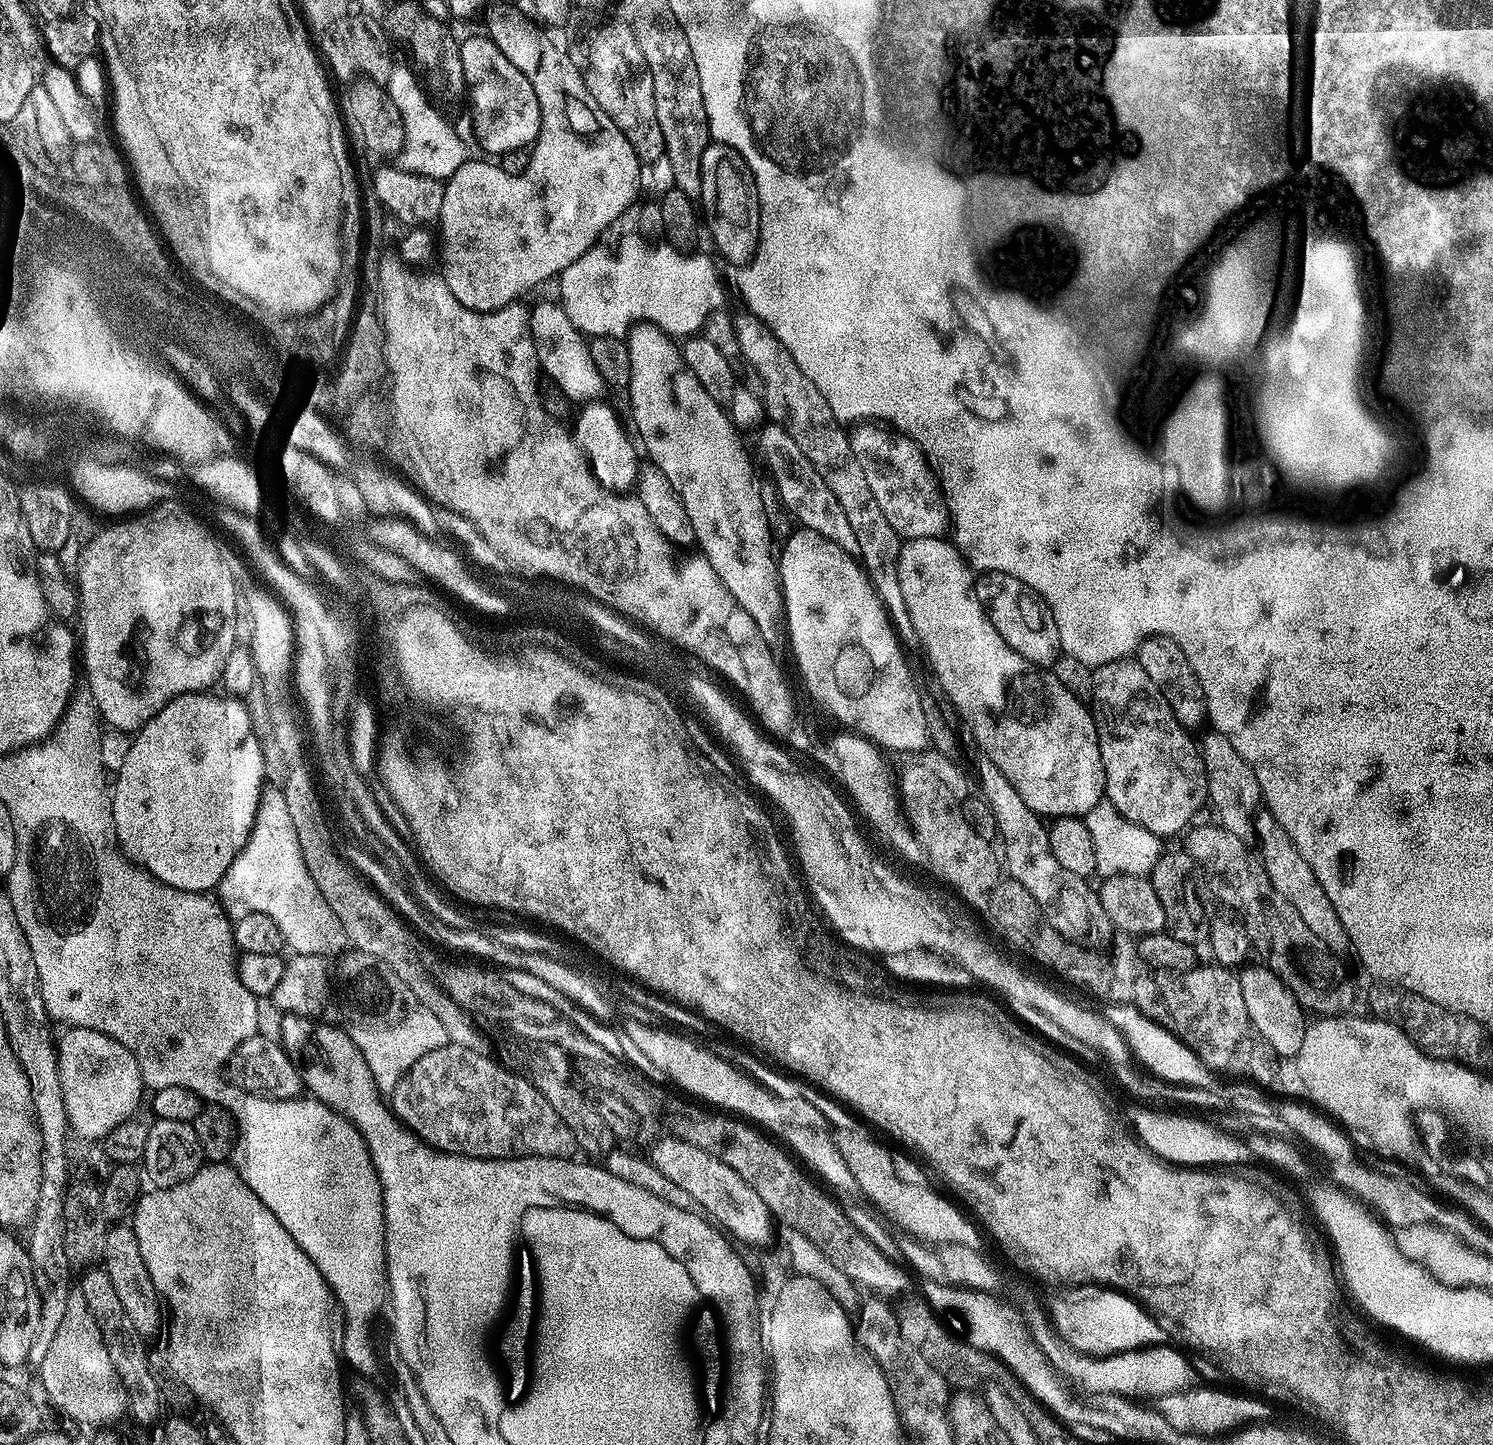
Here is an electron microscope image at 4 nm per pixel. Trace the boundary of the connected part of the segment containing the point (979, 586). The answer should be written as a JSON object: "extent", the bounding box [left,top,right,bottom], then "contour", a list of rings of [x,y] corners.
{"extent":[975,572,1062,669],"contour":[[[985,572],[977,575],[975,582],[978,602],[988,613],[994,630],[1002,634],[1006,646],[1022,654],[1025,662],[1033,668],[1051,669],[1060,659],[1062,649],[1058,638],[1058,626],[1043,600],[1032,589],[1018,582],[1018,578],[1010,578],[1010,574],[1005,572]]]}

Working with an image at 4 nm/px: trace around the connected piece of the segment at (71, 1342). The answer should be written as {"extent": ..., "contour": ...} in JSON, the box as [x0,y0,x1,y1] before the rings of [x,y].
{"extent":[39,1302,130,1424],"contour":[[[82,1302],[69,1303],[66,1318],[58,1326],[58,1334],[50,1346],[46,1358],[39,1364],[40,1380],[53,1402],[84,1424],[98,1424],[104,1418],[120,1416],[129,1411],[130,1397],[122,1386],[106,1354],[102,1334],[90,1318],[90,1310]]]}

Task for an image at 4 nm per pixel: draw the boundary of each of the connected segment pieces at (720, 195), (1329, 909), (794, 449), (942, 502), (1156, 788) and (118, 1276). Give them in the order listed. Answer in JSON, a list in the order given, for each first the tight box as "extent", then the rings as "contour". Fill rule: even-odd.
[{"extent":[698,143,760,266],"contour":[[[709,143],[702,154],[702,186],[698,197],[706,232],[712,235],[712,244],[720,251],[719,259],[728,264],[743,266],[754,258],[760,241],[760,203],[756,183],[746,162],[725,144]]]},{"extent":[1254,810,1350,953],"contour":[[[1260,810],[1254,817],[1254,836],[1257,841],[1260,839],[1258,855],[1264,862],[1264,869],[1270,882],[1274,882],[1274,890],[1278,890],[1278,894],[1282,894],[1282,898],[1286,898],[1286,902],[1290,902],[1290,906],[1294,906],[1294,910],[1302,914],[1302,922],[1306,922],[1312,933],[1322,938],[1322,942],[1326,942],[1331,952],[1347,953],[1350,945],[1342,920],[1338,918],[1330,898],[1326,898],[1326,890],[1322,890],[1318,878],[1314,878],[1314,870],[1310,870],[1306,858],[1298,854],[1298,846],[1294,846],[1290,834],[1282,830],[1282,826],[1272,817],[1271,812]]]},{"extent":[758,422,859,557],"contour":[[[771,422],[765,423],[758,434],[760,434],[760,452],[764,455],[764,464],[772,475],[770,480],[784,511],[795,523],[797,520],[800,528],[814,530],[814,534],[822,534],[822,538],[830,538],[830,542],[844,553],[857,557],[859,555],[858,542],[847,520],[847,515],[843,512],[843,507],[839,505],[834,490],[826,486],[814,462],[810,462],[810,458],[802,454],[798,442],[794,442],[794,438],[790,438],[790,434],[780,424]]]},{"extent":[850,422,950,541],"contour":[[[876,422],[861,423],[851,433],[850,439],[852,454],[862,466],[870,494],[874,494],[878,506],[882,506],[886,522],[894,526],[901,541],[941,539],[950,528],[948,501],[944,499],[939,479],[920,445],[908,436]]]},{"extent":[1090,658,1208,838],"contour":[[[1125,658],[1106,662],[1093,671],[1090,711],[1098,730],[1107,803],[1112,804],[1118,814],[1144,827],[1152,835],[1167,838],[1178,835],[1180,831],[1183,833],[1208,800],[1204,759],[1200,757],[1197,741],[1192,741],[1193,733],[1180,725],[1178,718],[1174,718],[1170,702],[1166,702],[1162,690],[1158,690],[1158,686],[1150,682],[1150,674],[1142,670],[1139,660]]]},{"extent":[101,1224,164,1338],"contour":[[[116,1224],[105,1233],[101,1259],[102,1267],[113,1283],[117,1297],[125,1307],[126,1314],[133,1320],[134,1330],[145,1338],[151,1338],[159,1330],[161,1333],[164,1326],[164,1306],[142,1259],[137,1236],[133,1234],[129,1225]]]}]

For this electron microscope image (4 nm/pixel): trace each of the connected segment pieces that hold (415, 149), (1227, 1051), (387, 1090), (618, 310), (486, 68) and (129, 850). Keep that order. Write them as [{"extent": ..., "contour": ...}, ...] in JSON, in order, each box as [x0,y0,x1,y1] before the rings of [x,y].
[{"extent":[386,63,469,177],"contour":[[[393,63],[390,82],[386,85],[388,97],[394,106],[398,106],[398,114],[402,114],[404,145],[398,157],[399,167],[416,176],[452,177],[458,166],[469,163],[468,148],[460,141],[459,134],[440,117],[436,109],[439,107],[430,99],[421,77],[407,63],[404,64]]]},{"extent":[1158,962,1250,1072],"contour":[[[1208,962],[1208,965],[1203,968],[1203,966],[1197,966],[1195,968],[1190,969],[1189,972],[1178,972],[1167,977],[1168,980],[1159,985],[1158,993],[1161,999],[1164,1000],[1166,1010],[1168,1011],[1167,1023],[1170,1025],[1172,1032],[1175,1033],[1177,1039],[1179,1039],[1182,1043],[1185,1044],[1186,1047],[1189,1047],[1190,1050],[1193,1051],[1194,1054],[1202,1061],[1202,1063],[1209,1070],[1213,1072],[1225,1071],[1227,1069],[1227,1063],[1230,1060],[1230,1054],[1236,1049],[1238,1042],[1242,1041],[1244,1037],[1247,1037],[1250,1032],[1250,1025],[1247,1016],[1247,1010],[1245,1005],[1245,999],[1242,994],[1242,986],[1240,985],[1240,977],[1237,975],[1235,971],[1231,969],[1225,968],[1215,962]]]},{"extent":[350,1007,448,1094],"contour":[[[417,1007],[409,1011],[396,1024],[388,1024],[384,1028],[357,1028],[351,1029],[350,1035],[358,1050],[362,1050],[362,1058],[366,1058],[366,1066],[370,1066],[370,1074],[374,1074],[374,1082],[382,1094],[391,1094],[394,1086],[418,1062],[418,1058],[423,1058],[430,1054],[430,1050],[438,1050],[448,1043],[448,1035],[442,1022],[438,1022],[435,1014],[430,1014],[430,1010]]]},{"extent":[558,234,725,338],"contour":[[[639,234],[622,237],[620,244],[613,248],[607,248],[604,242],[600,242],[560,273],[558,303],[570,322],[574,322],[576,329],[583,332],[585,337],[624,338],[633,324],[647,322],[658,325],[673,338],[687,338],[703,329],[709,314],[725,307],[724,284],[716,273],[715,259],[712,261],[708,256],[692,256],[696,254],[689,254],[667,242],[656,243],[660,242],[649,242]]]},{"extent":[460,34,540,158],"contour":[[[487,34],[480,36],[468,36],[460,44],[460,57],[462,58],[462,70],[464,71],[464,87],[466,89],[466,100],[472,103],[472,132],[480,143],[484,152],[493,152],[496,158],[504,155],[510,150],[528,148],[535,144],[540,133],[540,107],[538,97],[534,94],[534,86],[526,79],[526,74],[518,70],[518,66],[510,63],[510,58],[494,46]]]},{"extent":[110,692,265,892],"contour":[[[187,692],[178,698],[174,698],[166,706],[162,706],[162,710],[158,710],[158,714],[154,714],[154,718],[147,720],[140,728],[139,732],[132,736],[132,745],[130,746],[130,754],[126,754],[126,762],[122,762],[119,772],[114,776],[114,787],[110,792],[112,802],[112,826],[116,834],[116,843],[120,845],[120,851],[132,861],[133,864],[140,865],[145,872],[148,872],[156,880],[160,880],[166,886],[177,888],[179,892],[212,892],[219,885],[221,878],[226,874],[226,870],[230,870],[230,862],[234,862],[234,858],[238,858],[238,854],[242,850],[242,846],[246,846],[246,842],[250,838],[250,830],[254,826],[254,818],[258,814],[258,806],[260,805],[260,796],[264,793],[265,769],[263,748],[260,745],[260,740],[256,737],[255,728],[252,725],[252,713],[249,711],[249,705],[240,698],[229,698],[227,695],[219,694],[220,696],[208,696],[212,694],[201,694],[198,692]]]}]

